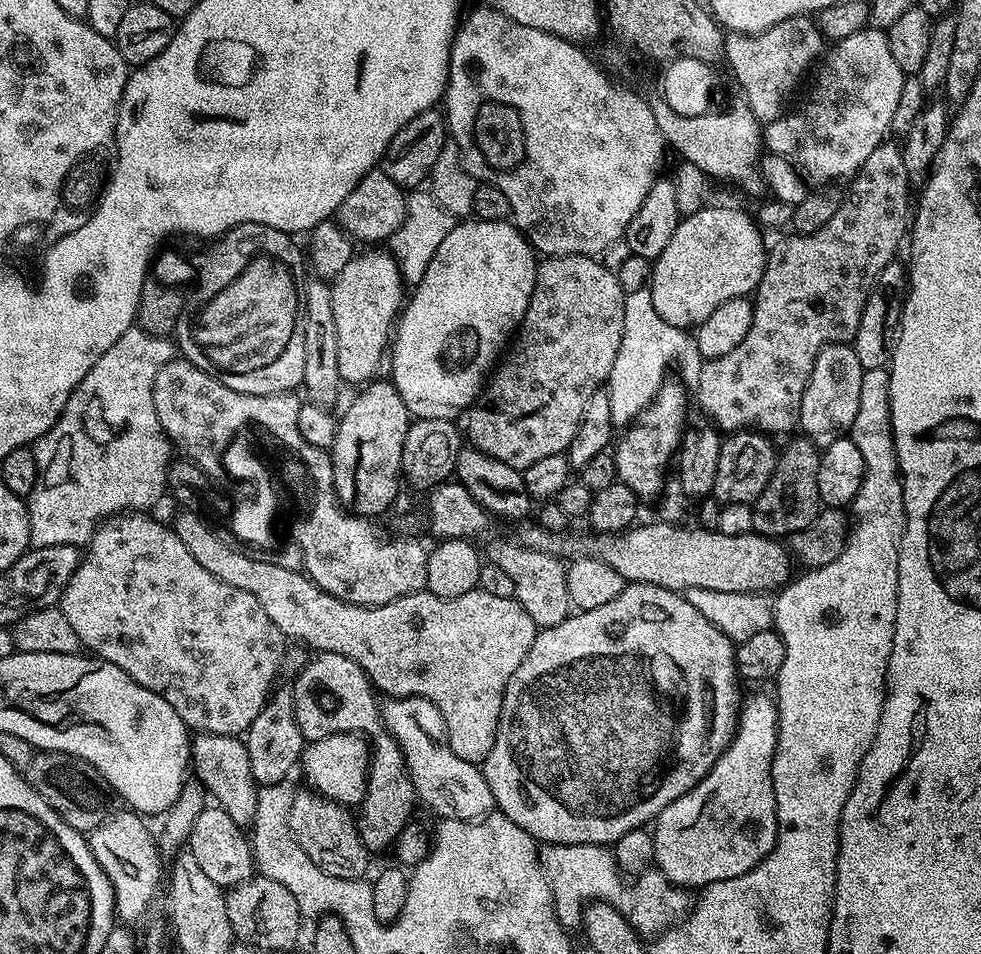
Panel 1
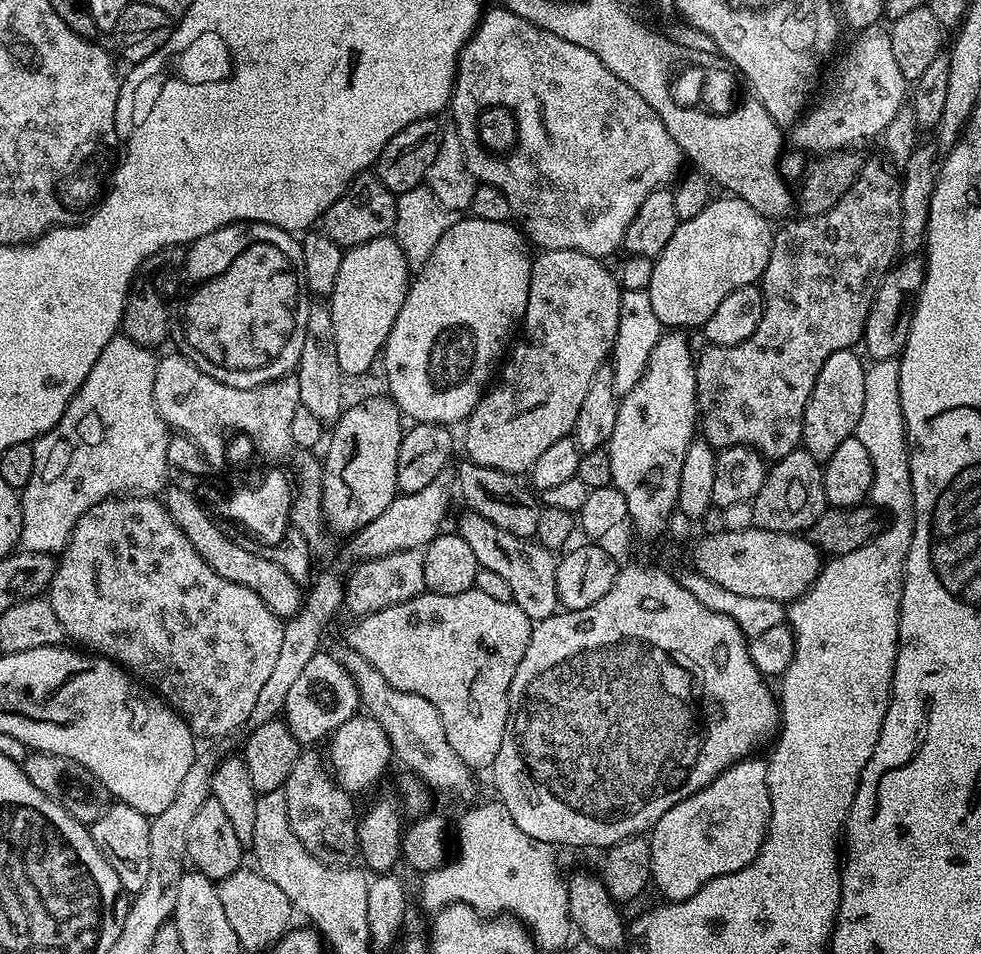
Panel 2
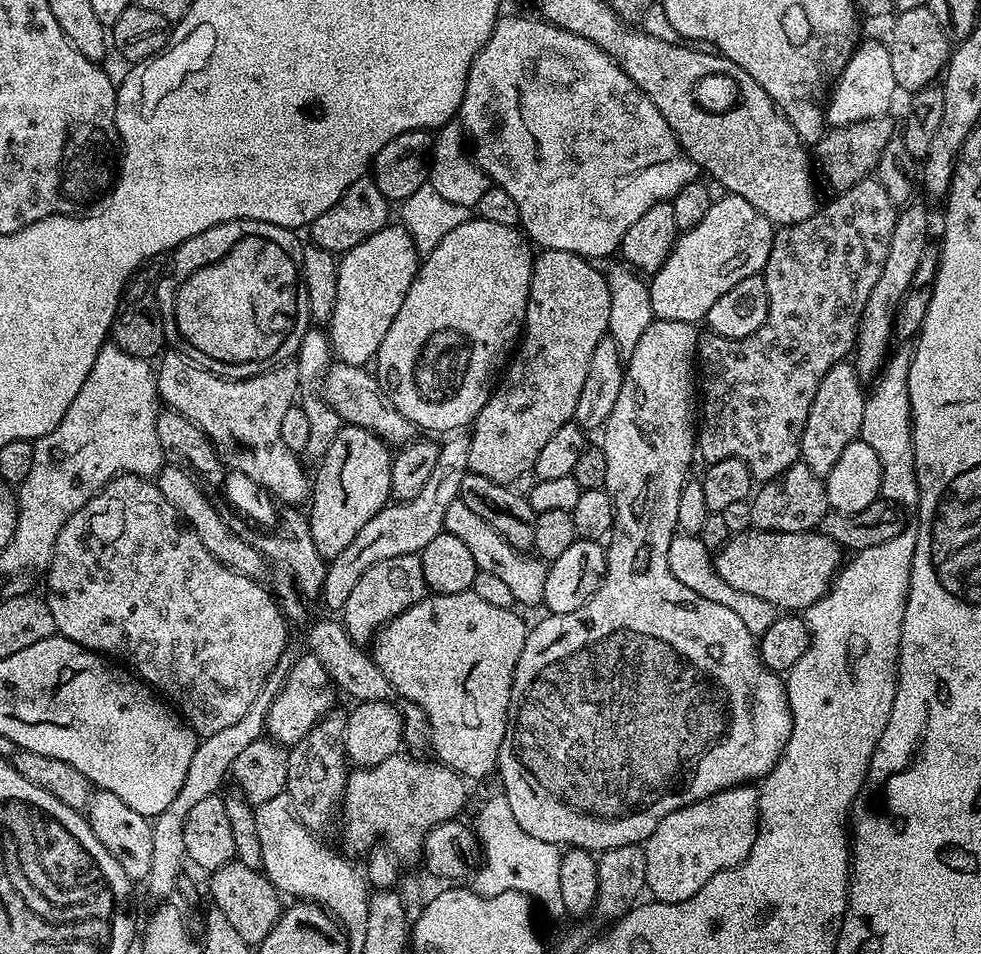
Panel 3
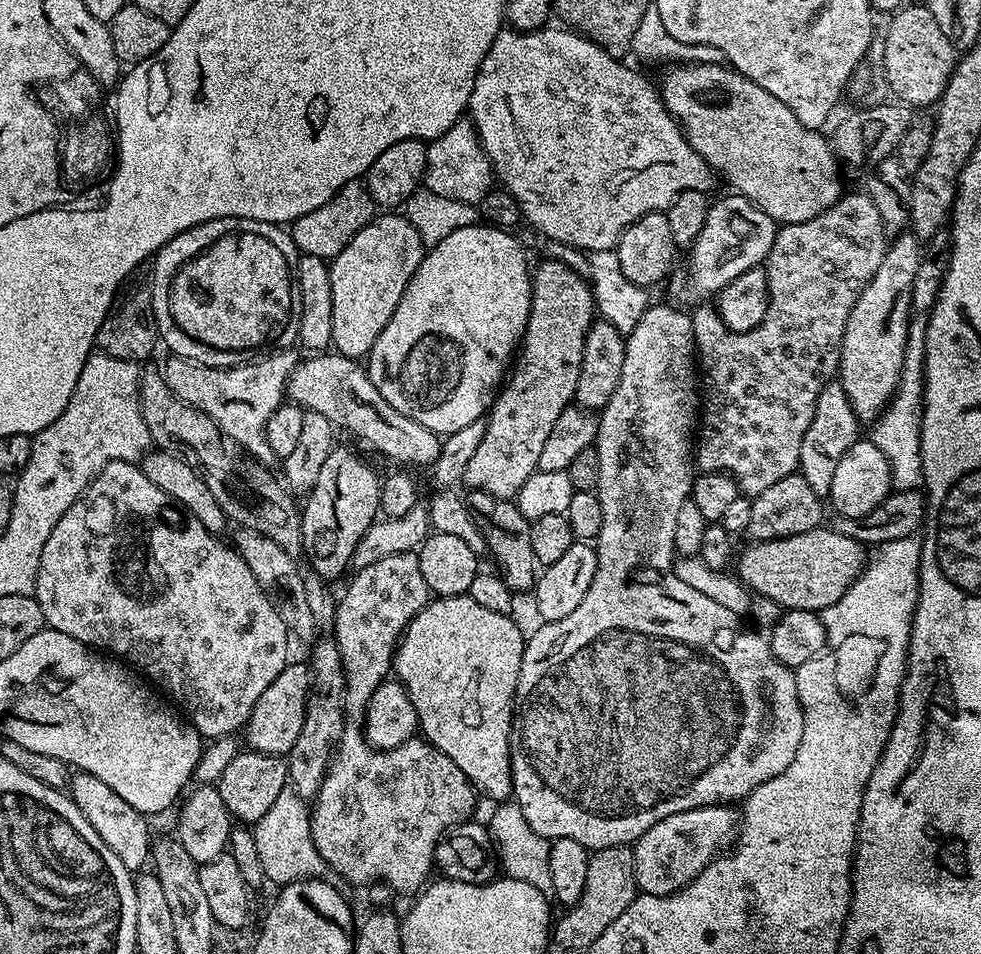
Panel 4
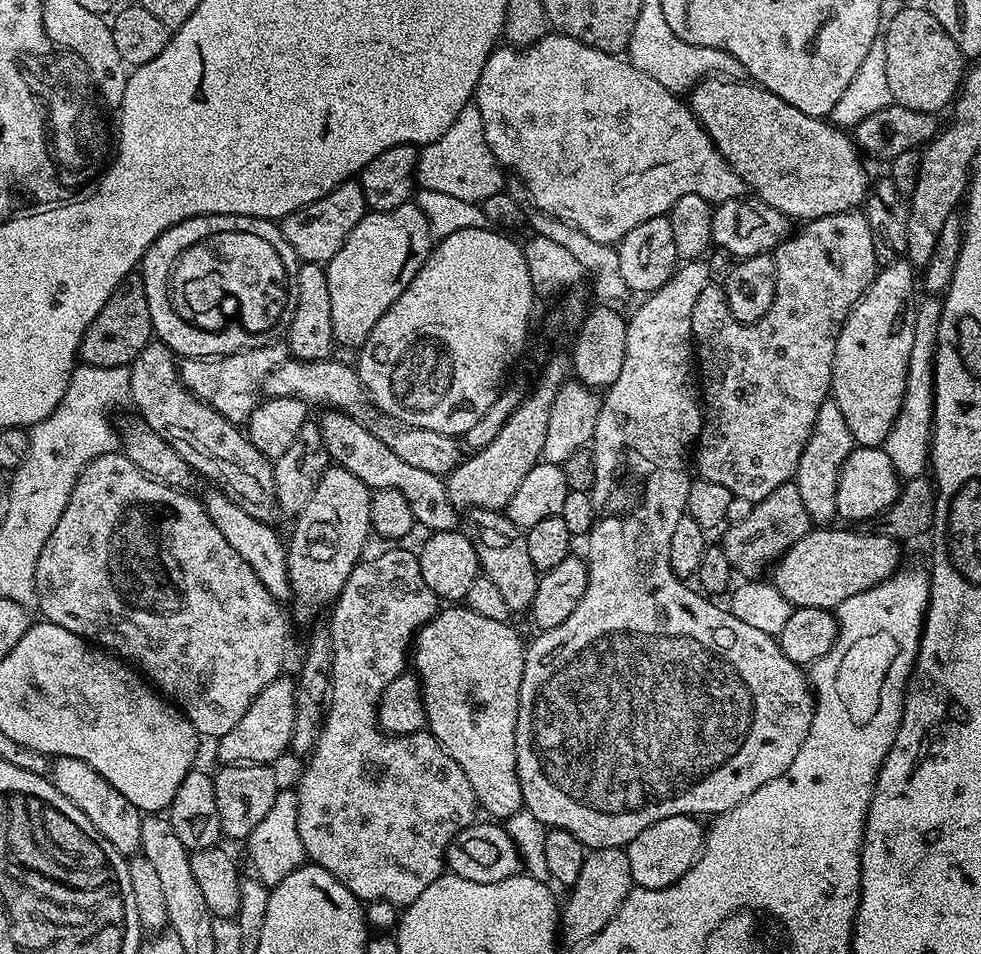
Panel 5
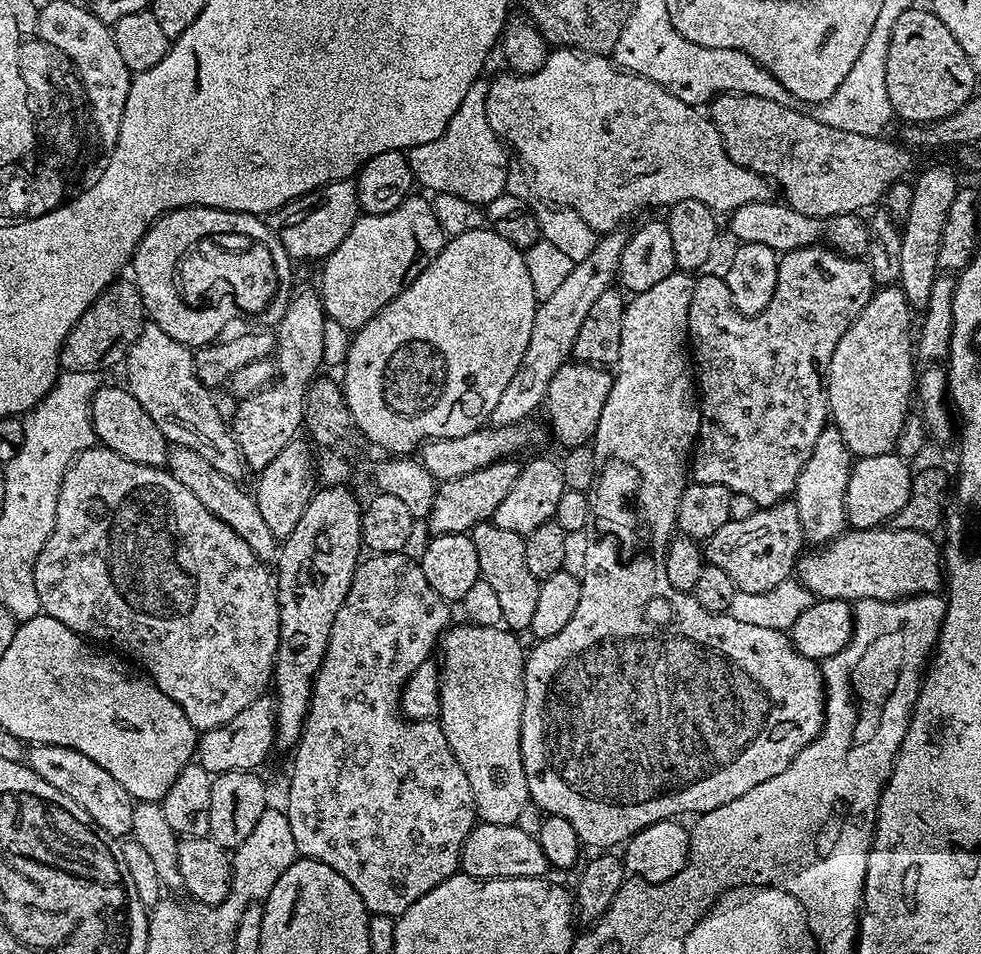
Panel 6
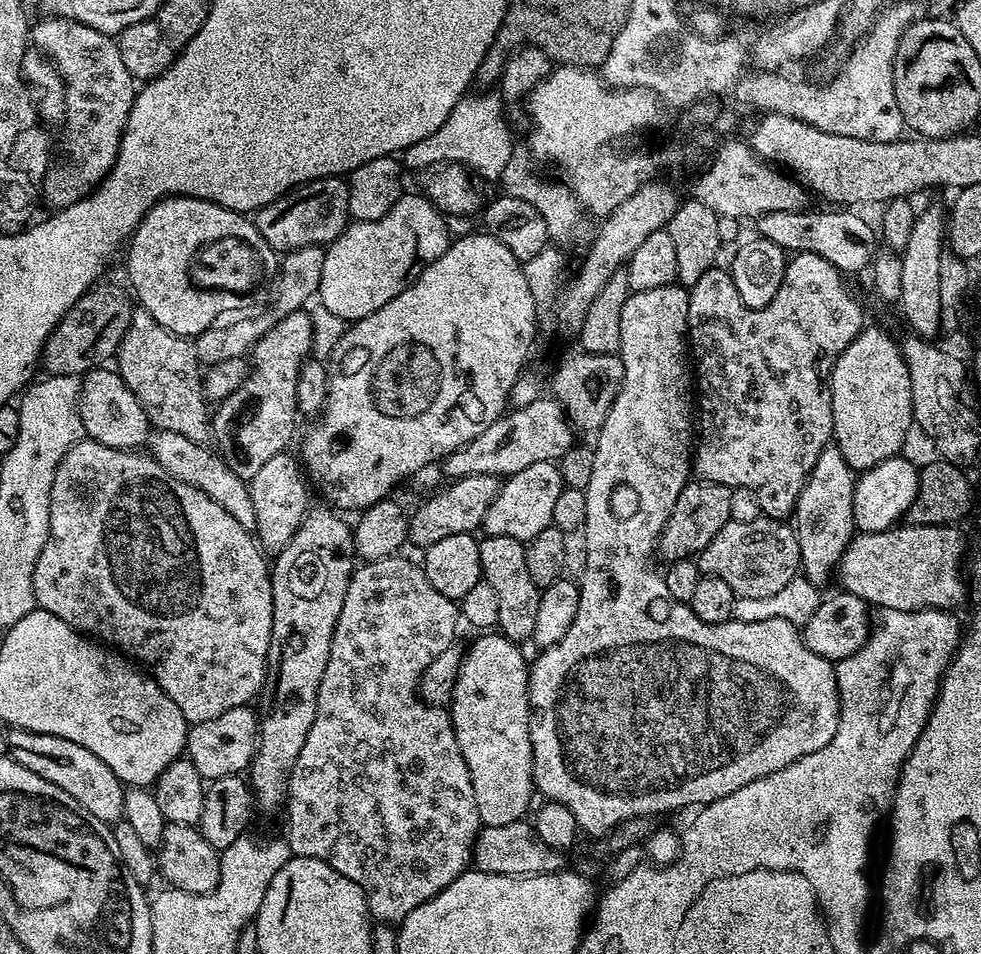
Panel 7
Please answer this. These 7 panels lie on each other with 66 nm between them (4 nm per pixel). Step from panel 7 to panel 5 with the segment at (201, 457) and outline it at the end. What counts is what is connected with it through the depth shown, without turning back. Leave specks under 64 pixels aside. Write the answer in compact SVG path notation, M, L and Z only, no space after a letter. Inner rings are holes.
M227 491L208 492L202 496L202 503L208 511L208 517L222 530L222 538L238 550L238 554L250 565L250 570L258 574L258 582L270 590L272 597L278 602L291 601L293 599L292 586L288 581L288 549L285 541L280 541L277 530L271 524L263 524L257 516L252 515L247 507L241 506Z

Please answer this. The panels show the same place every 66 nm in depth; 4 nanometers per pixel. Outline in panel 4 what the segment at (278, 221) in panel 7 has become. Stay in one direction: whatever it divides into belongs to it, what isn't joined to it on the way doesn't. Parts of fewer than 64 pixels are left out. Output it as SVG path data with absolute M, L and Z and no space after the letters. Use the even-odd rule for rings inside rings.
M351 180L342 186L342 190L338 190L338 194L334 194L334 198L330 198L330 202L326 202L326 206L318 206L318 210L310 210L310 214L302 214L302 218L293 220L290 235L303 255L331 261L332 257L346 250L350 238L354 238L362 226L370 223L377 212L378 205L370 194L367 183Z

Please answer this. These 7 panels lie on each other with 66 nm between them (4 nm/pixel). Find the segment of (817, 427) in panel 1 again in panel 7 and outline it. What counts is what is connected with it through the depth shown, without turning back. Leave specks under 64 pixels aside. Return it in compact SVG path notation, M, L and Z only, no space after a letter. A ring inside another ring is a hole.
M835 446L824 448L802 486L794 513L794 527L800 547L800 572L814 585L823 586L828 575L837 571L846 546L857 535L852 505L855 489L854 473L846 458L842 458Z

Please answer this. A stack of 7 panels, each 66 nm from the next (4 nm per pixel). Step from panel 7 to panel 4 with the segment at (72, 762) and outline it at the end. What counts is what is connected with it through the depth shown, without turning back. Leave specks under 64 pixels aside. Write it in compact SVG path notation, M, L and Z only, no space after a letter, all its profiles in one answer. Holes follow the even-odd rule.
M77 771L68 781L66 789L67 795L71 796L73 802L82 810L82 818L98 830L98 838L122 858L122 866L126 866L128 871L135 874L145 867L150 860L150 835L148 836L148 824L145 813L134 810L126 798L114 794L102 778L94 778L94 774Z

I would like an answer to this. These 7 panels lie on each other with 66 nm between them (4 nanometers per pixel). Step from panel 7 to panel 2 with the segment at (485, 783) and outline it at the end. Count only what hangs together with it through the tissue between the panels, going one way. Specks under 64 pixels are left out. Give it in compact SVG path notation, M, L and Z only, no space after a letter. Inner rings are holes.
M474 587L462 594L445 596L425 590L406 602L398 602L398 606L386 606L386 610L351 622L347 647L366 658L366 662L370 662L370 666L399 692L418 694L434 702L446 730L446 742L450 742L454 754L458 754L469 770L491 769L498 746L502 746L502 734L508 721L510 682L514 682L518 662L522 662L522 654L526 654L526 646L530 646L533 620L516 604L497 602Z

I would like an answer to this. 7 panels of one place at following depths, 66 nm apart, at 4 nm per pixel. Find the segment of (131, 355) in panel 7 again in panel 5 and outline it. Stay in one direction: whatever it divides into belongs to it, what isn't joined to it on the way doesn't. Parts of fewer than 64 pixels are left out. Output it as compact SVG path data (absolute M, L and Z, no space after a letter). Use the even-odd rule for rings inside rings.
M150 342L132 360L128 373L131 403L136 403L135 411L141 420L148 423L150 430L154 430L154 434L162 434L162 438L179 448L185 457L197 456L237 501L247 505L252 515L257 516L263 524L275 525L278 509L273 461L263 456L237 425L218 414L218 410L209 404L203 404L180 381L178 360L173 352L164 344Z

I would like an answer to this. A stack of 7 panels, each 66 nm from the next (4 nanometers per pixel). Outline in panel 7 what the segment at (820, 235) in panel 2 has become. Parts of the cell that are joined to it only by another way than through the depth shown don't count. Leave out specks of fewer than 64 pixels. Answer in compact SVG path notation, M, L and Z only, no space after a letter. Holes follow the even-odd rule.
M809 252L795 253L784 265L784 277L782 286L778 286L778 294L766 306L761 308L748 308L742 302L738 290L732 281L731 271L720 269L720 266L713 266L698 278L688 288L688 334L686 337L687 347L690 349L690 360L694 365L694 388L698 393L698 435L694 440L694 455L690 461L701 481L712 482L717 479L716 468L720 471L719 483L726 487L745 488L758 498L758 506L763 515L769 516L772 520L784 520L791 517L796 511L796 503L802 494L802 486L808 480L812 472L814 462L818 462L818 454L822 454L824 448L829 447L832 435L832 389L826 374L831 373L832 367L836 365L836 359L840 352L858 338L858 334L866 326L864 320L864 310L859 302L848 293L848 288L844 285L845 277L833 264L826 262L818 254Z

